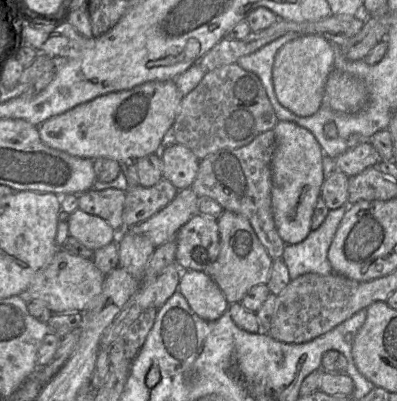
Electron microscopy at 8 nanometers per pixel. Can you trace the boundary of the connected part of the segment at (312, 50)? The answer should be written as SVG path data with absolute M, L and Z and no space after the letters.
M306 34L289 41L276 53L273 64L272 80L278 101L298 116L315 114L322 106L326 82L333 69L333 45L324 36Z

